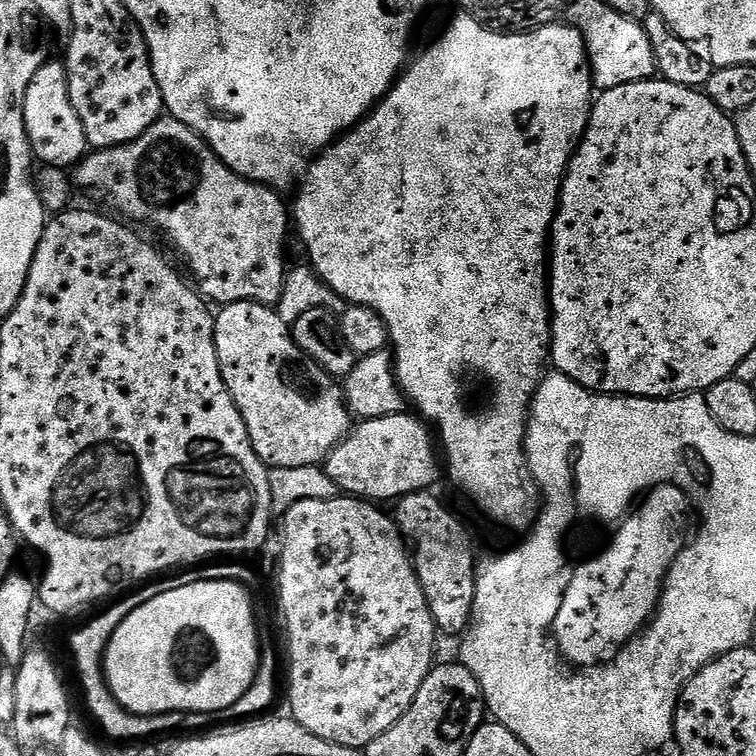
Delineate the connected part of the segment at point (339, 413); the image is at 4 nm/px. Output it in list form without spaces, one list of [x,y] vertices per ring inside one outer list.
[[[234,302],[223,305],[214,319],[214,342],[222,378],[246,422],[250,442],[260,459],[273,468],[323,465],[354,427],[354,417],[344,401],[343,387],[292,341],[291,327],[279,317],[275,307]]]

